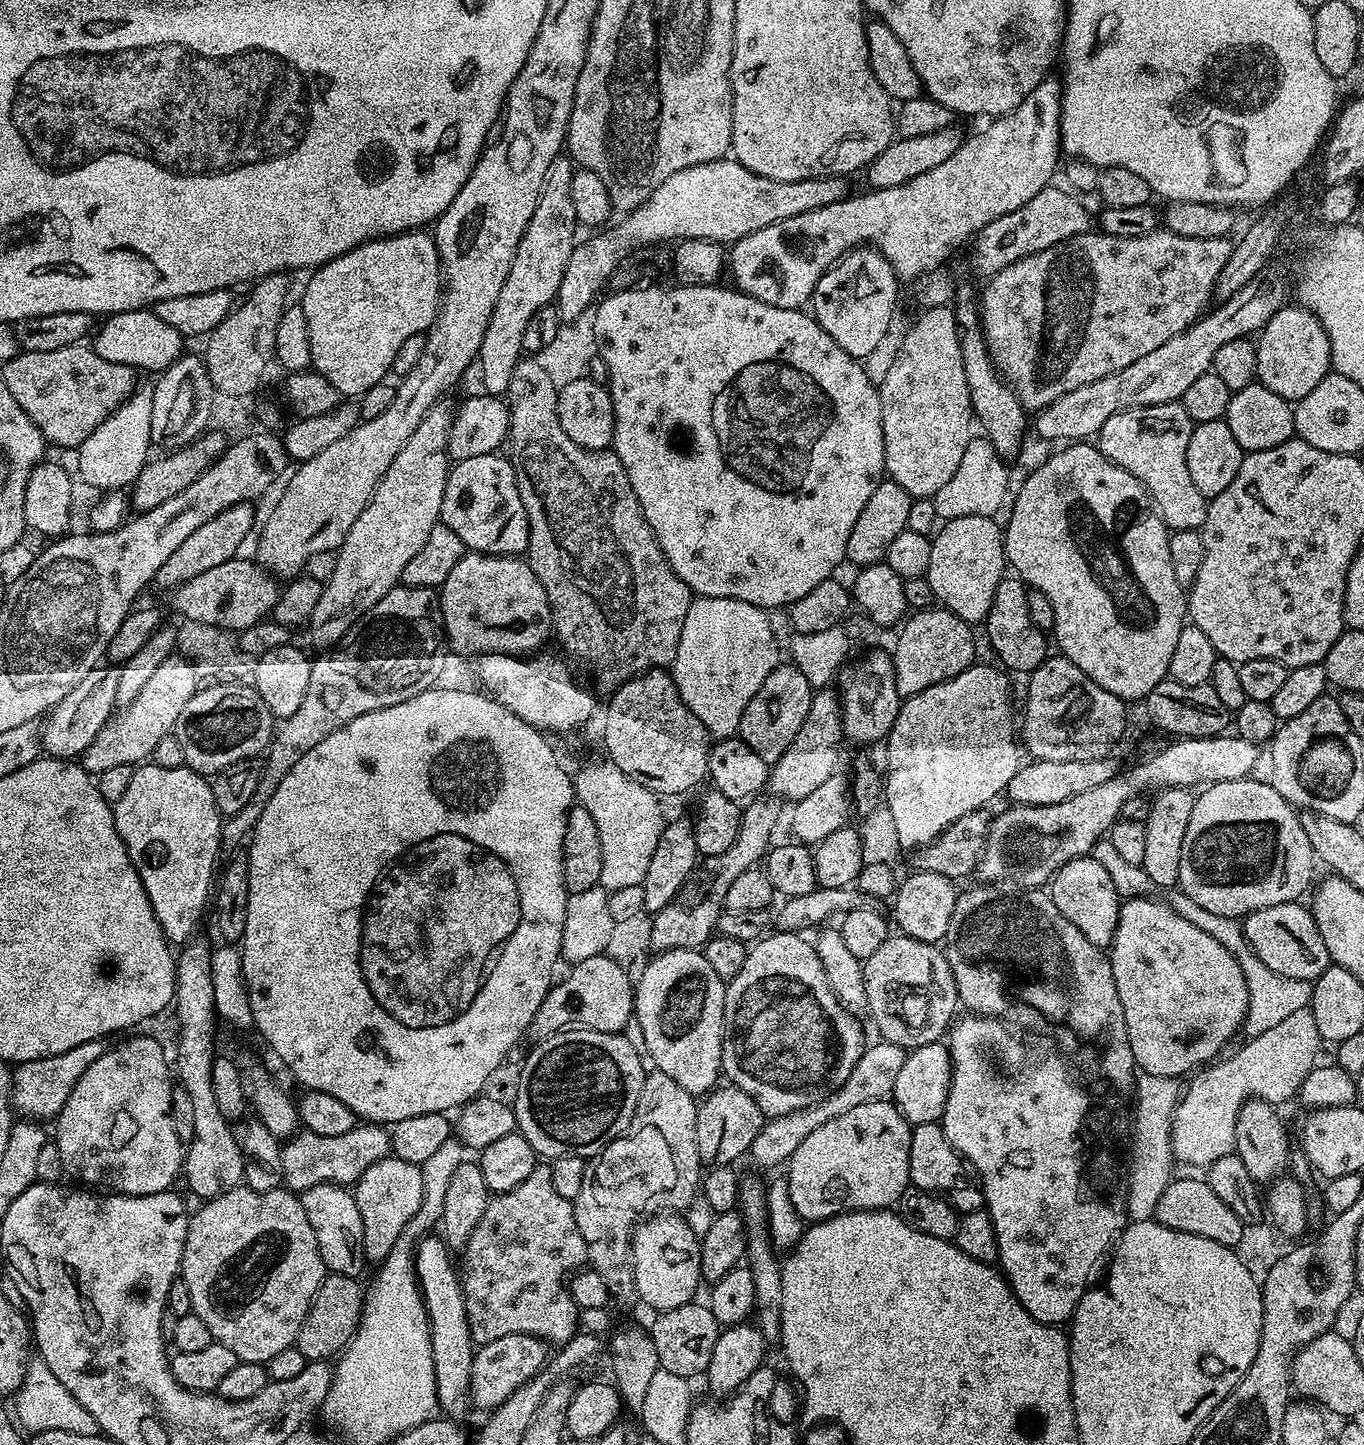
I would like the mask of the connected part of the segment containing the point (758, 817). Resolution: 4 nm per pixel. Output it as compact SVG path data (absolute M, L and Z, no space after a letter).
M753 798L743 805L740 829L734 846L730 846L730 850L726 850L726 854L707 857L706 864L712 868L720 868L712 880L712 893L702 897L701 900L694 901L693 904L673 902L664 909L651 913L652 925L650 926L648 947L653 953L659 954L679 948L700 950L712 939L722 911L724 895L730 882L734 882L734 878L738 878L738 874L757 867L765 859L766 853L773 843L772 831L775 830L776 823L780 820L782 804L776 798L762 799L764 798Z

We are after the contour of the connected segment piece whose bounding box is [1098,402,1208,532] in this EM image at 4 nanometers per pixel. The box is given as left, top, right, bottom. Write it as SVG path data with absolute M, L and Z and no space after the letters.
M1175 402L1122 410L1109 418L1098 434L1100 453L1144 483L1156 511L1172 532L1203 529L1208 513L1208 501L1198 494L1186 466L1186 445L1193 427L1183 403Z

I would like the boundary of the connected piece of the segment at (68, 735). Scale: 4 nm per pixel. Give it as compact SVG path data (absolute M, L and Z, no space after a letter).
M98 666L90 670L90 674L86 674L86 678L82 678L82 682L78 682L78 686L74 686L74 690L70 690L70 694L62 698L62 702L55 704L50 715L43 721L43 751L57 760L75 761L83 757L90 742L98 738L98 730L102 730L102 726L106 726L106 722L117 711L116 695L119 681L119 667Z

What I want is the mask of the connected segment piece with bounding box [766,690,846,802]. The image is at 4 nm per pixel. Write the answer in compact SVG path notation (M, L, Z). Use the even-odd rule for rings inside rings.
M832 690L817 691L810 702L810 714L806 714L806 722L802 722L802 730L798 730L798 738L794 738L786 754L771 765L767 791L784 802L806 798L806 794L822 786L826 778L837 775L840 743L845 743L845 740L844 721L840 718L840 696L832 693Z

